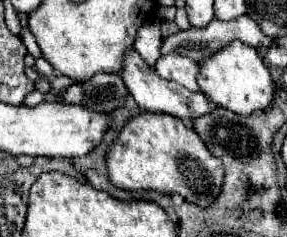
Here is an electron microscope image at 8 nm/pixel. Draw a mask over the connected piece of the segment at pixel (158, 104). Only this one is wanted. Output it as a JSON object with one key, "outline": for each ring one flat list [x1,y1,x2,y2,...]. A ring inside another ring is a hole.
{"outline":[[129,50,125,54,123,62,125,62,125,66,123,66,121,78,125,80,129,94,135,98,135,102,141,110,153,112,153,114,169,114,175,118,189,118,189,120,195,120,195,118,211,112,209,100,203,92,191,92,171,80,161,80,161,76,149,64,145,64,145,60,135,50]]}

